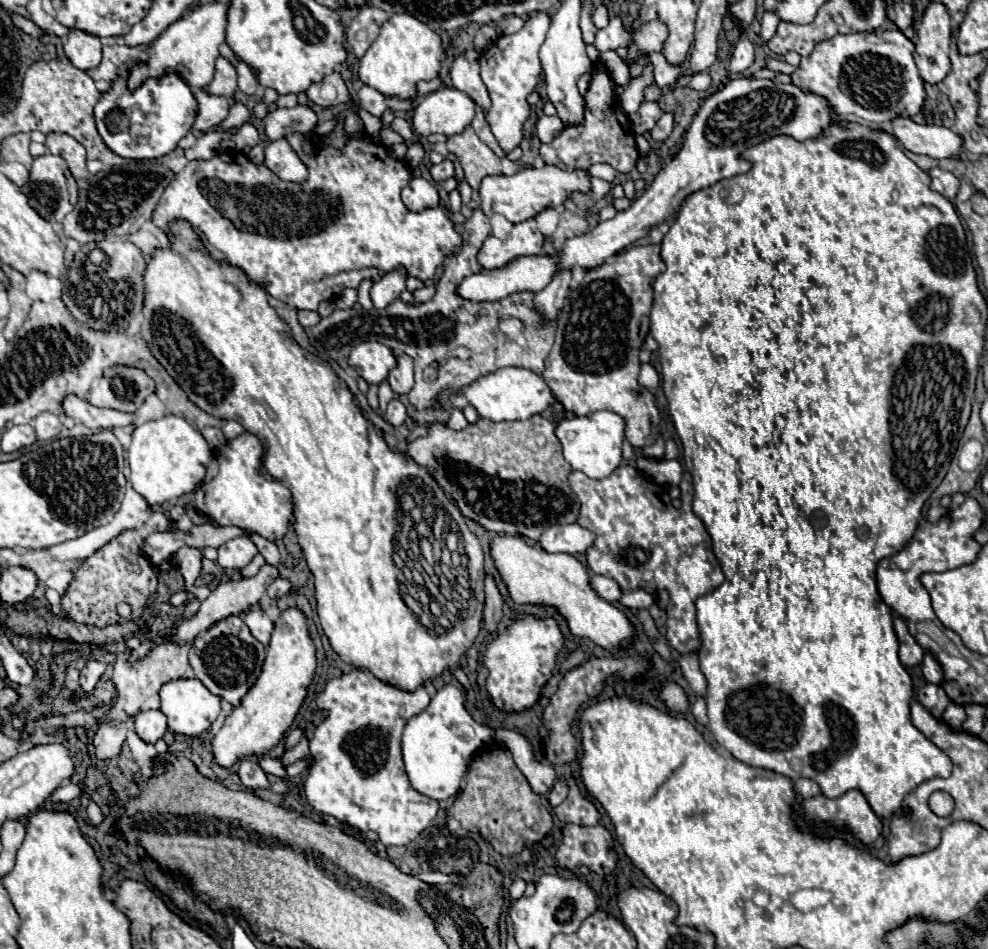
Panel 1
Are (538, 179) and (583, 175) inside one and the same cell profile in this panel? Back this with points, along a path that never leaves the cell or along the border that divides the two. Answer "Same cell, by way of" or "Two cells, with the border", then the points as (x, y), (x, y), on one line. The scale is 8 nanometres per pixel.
Same cell, by way of (582, 180)

